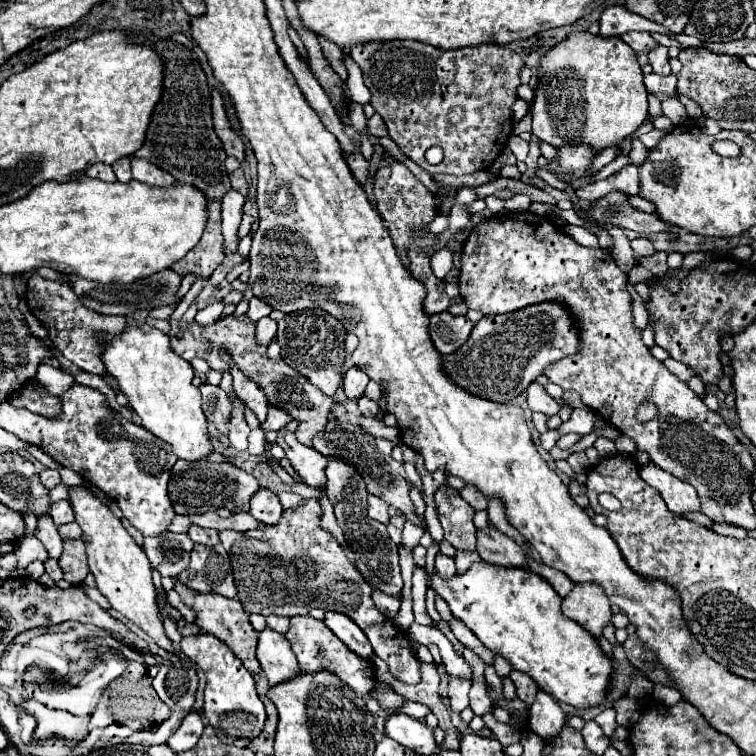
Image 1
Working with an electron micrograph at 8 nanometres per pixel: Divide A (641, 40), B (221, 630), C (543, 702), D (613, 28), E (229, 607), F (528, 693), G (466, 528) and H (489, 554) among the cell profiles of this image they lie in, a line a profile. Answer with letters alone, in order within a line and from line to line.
A
B E
C
D
F
G
H

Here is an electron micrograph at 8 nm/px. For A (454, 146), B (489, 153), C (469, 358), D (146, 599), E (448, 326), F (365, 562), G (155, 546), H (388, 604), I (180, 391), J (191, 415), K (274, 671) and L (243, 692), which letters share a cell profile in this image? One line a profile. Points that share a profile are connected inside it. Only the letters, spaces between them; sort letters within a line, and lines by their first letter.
A B
C
D
E
F
G
H
I J
K
L

